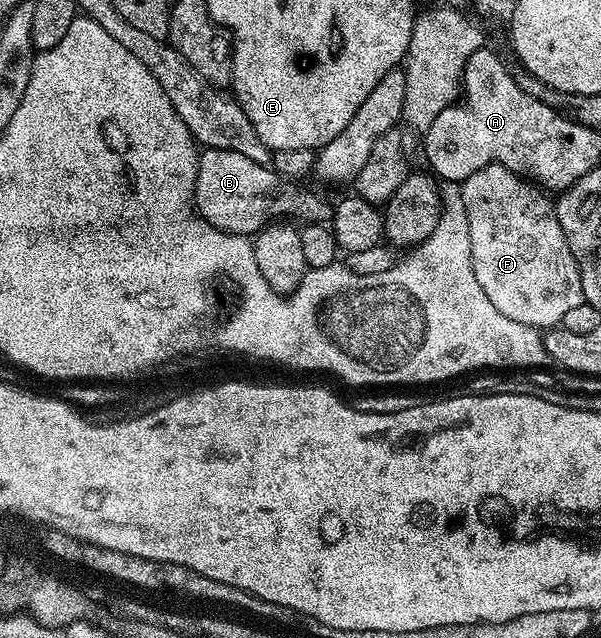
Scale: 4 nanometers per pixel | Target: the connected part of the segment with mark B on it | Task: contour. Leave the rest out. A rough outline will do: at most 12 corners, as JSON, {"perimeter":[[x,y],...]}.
{"perimeter":[[204,149],[194,203],[226,234],[284,216],[326,223],[333,202],[241,152]]}

